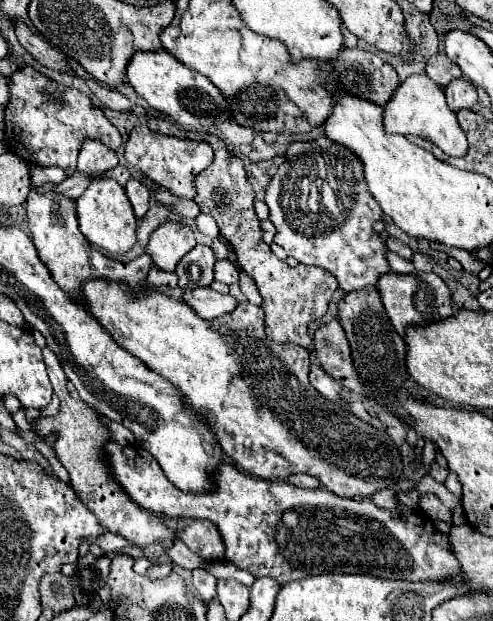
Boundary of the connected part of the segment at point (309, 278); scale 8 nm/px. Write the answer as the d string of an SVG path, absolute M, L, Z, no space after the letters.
M150 118L148 128L160 134L174 134L180 138L194 138L194 140L206 140L214 148L214 162L210 168L206 168L200 176L196 176L196 204L202 212L210 214L220 228L220 234L226 236L226 240L232 244L240 268L254 278L262 298L264 298L264 314L266 314L266 336L276 342L292 342L304 348L312 348L312 340L306 334L308 324L316 318L322 318L328 310L328 302L338 288L336 278L332 272L320 268L320 266L306 266L298 264L296 268L288 266L286 262L278 260L270 246L262 240L260 220L254 210L254 198L256 192L252 184L248 182L244 164L240 158L232 156L226 148L226 144L208 132L188 132L180 128L178 124L166 120L166 118Z

